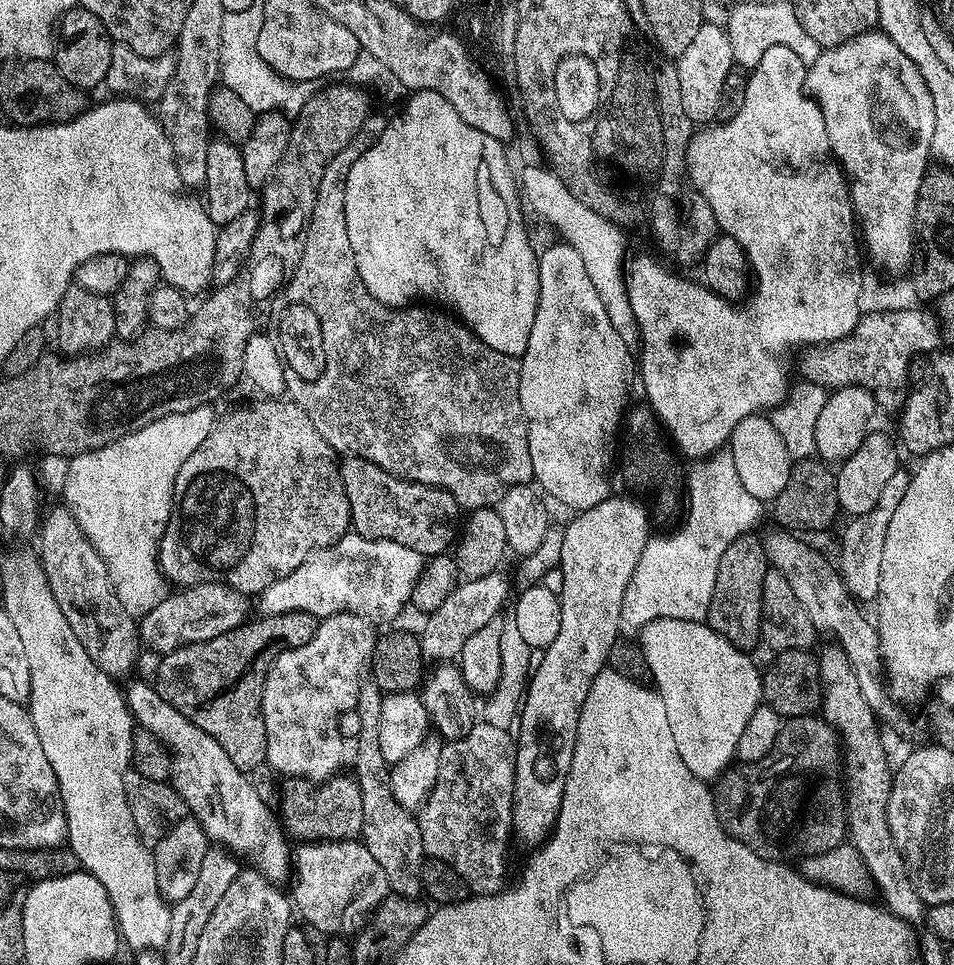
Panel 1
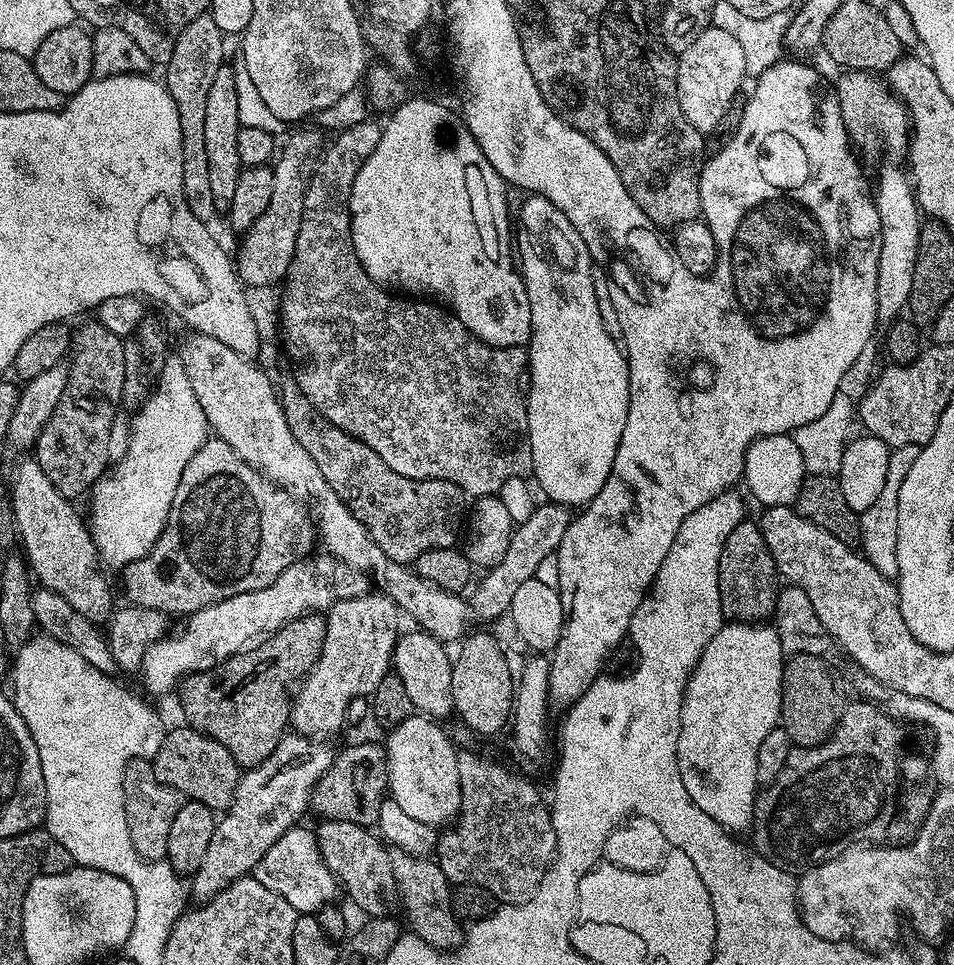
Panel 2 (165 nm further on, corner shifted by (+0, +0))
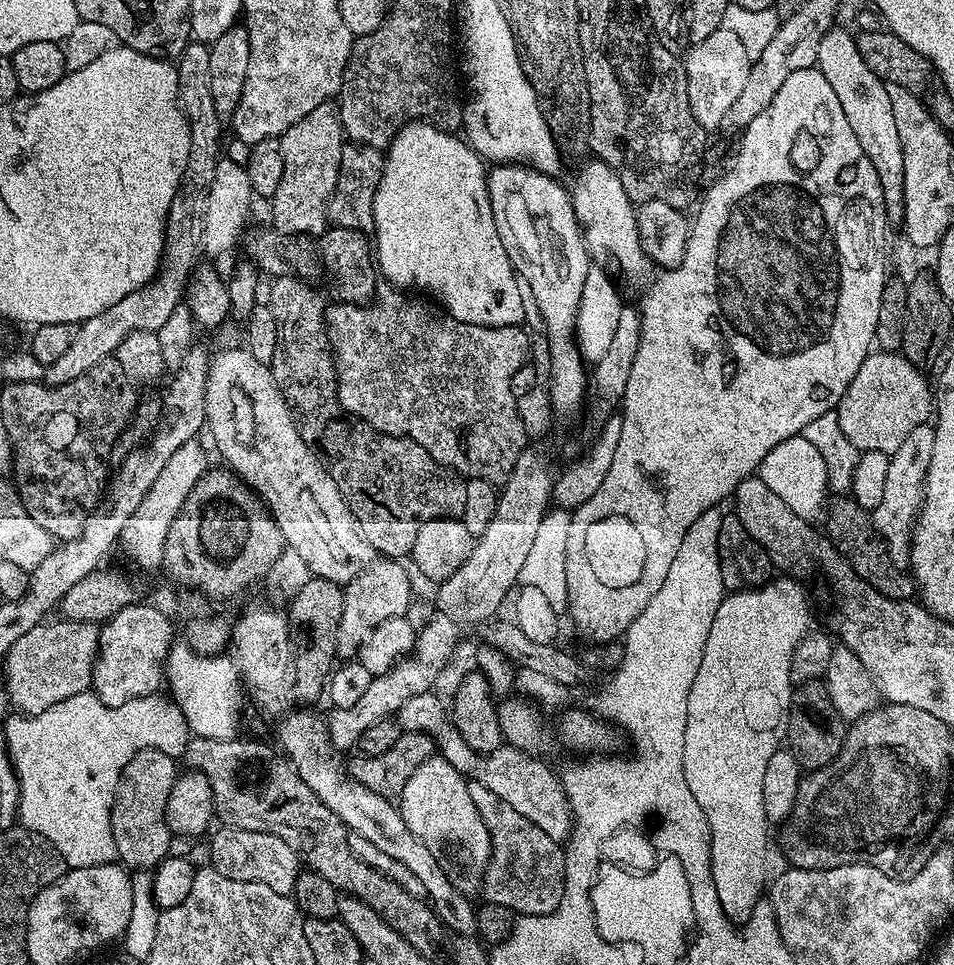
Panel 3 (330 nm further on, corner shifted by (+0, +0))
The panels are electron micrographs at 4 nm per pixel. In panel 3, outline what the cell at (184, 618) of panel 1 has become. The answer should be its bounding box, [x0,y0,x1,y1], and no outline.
[3,618,101,716]

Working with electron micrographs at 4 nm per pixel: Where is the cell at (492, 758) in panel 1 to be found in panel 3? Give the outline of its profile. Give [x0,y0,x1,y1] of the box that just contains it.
[468,782,566,916]

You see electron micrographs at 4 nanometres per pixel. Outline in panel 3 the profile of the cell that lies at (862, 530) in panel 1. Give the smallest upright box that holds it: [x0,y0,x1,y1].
[870,423,936,570]

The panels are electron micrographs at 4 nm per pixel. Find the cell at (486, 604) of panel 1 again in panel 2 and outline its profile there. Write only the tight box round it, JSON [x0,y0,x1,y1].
[470,502,573,620]

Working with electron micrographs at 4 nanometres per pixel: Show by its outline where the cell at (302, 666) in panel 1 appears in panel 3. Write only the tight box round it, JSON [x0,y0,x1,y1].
[336,558,412,658]

